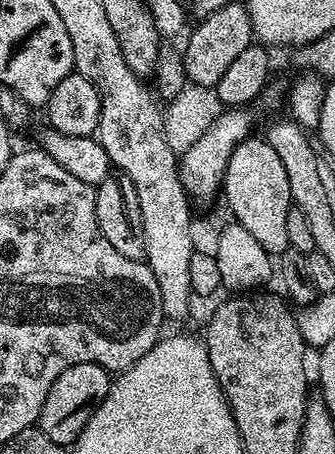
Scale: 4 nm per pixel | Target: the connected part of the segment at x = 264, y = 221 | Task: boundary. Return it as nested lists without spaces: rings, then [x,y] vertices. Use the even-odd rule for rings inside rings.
[[[248,138],[241,141],[239,148],[233,150],[229,166],[223,175],[222,195],[227,195],[227,204],[231,207],[234,219],[257,238],[270,254],[282,254],[288,251],[285,234],[285,218],[289,207],[287,175],[285,166],[279,164],[277,150],[267,145],[266,139]]]

